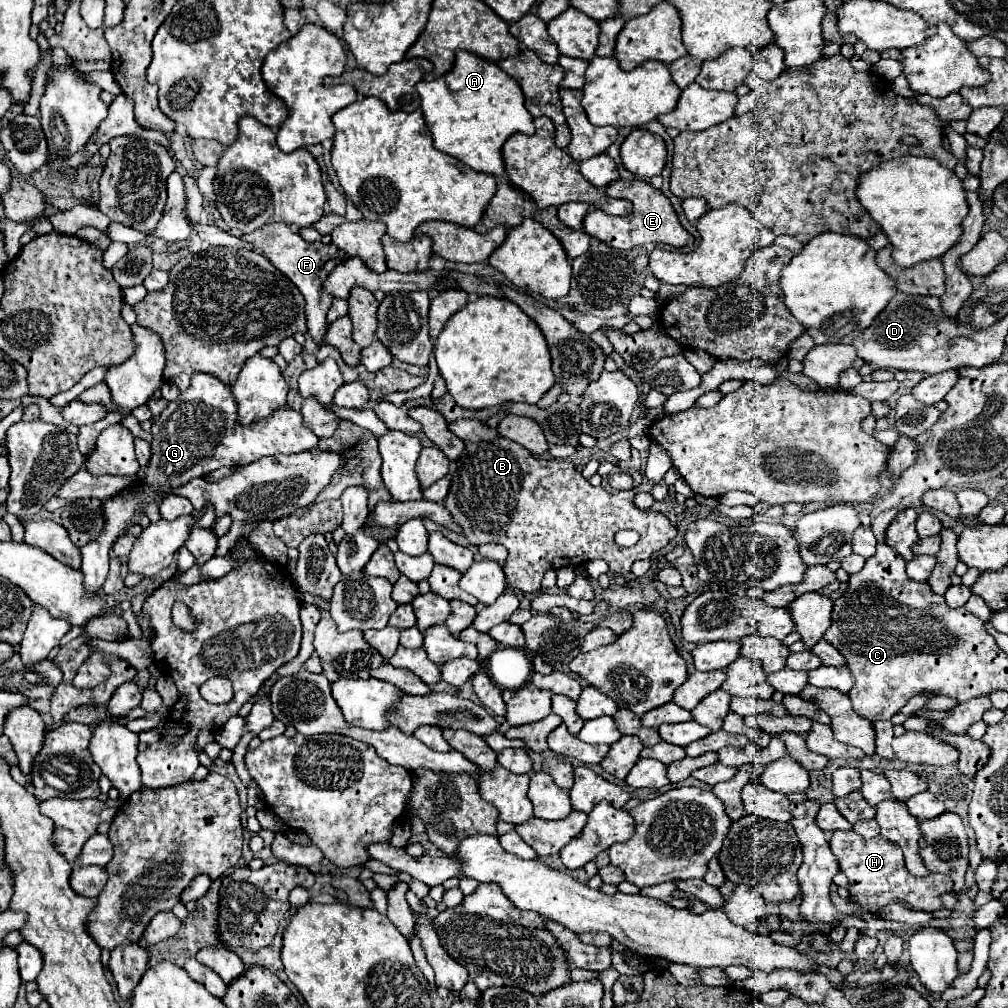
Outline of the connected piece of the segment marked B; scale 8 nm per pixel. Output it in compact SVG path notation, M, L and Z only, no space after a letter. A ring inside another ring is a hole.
M495 438L491 442L465 442L465 450L457 460L457 470L451 474L451 488L445 498L445 508L451 512L453 520L463 528L469 544L499 542L509 550L503 572L507 586L519 592L537 592L541 578L547 570L561 566L581 566L593 558L601 558L609 564L609 572L617 576L627 576L635 560L651 558L669 540L675 538L677 528L667 520L665 514L653 510L639 510L633 506L633 490L607 492L603 486L591 486L581 472L567 460L545 460L527 452L523 446L507 440ZM617 530L635 530L641 538L631 548L621 548L615 542Z

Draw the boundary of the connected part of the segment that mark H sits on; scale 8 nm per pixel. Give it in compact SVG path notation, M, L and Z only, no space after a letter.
M837 830L833 832L829 844L831 844L831 852L837 856L841 864L841 870L849 878L851 902L855 902L865 912L875 912L877 908L883 908L895 900L905 900L915 910L933 912L943 908L941 894L953 888L953 880L947 874L927 874L923 878L909 874L905 868L901 848L881 834L875 838L863 838L853 830L849 832Z

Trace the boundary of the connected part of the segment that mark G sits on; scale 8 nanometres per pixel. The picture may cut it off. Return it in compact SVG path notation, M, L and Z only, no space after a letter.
M197 372L191 376L191 386L177 396L177 400L169 402L161 412L157 424L153 424L153 442L151 442L151 460L143 470L143 482L139 488L127 490L107 502L103 502L103 512L107 516L107 524L103 536L99 540L81 548L81 572L85 596L97 594L103 588L109 570L109 550L113 542L127 532L133 524L133 516L139 508L147 508L149 502L161 502L165 492L177 488L179 484L187 484L191 478L203 478L209 472L215 472L221 466L235 468L247 466L263 456L273 454L297 454L303 450L315 448L319 442L317 436L311 436L307 428L303 428L303 418L299 412L289 406L277 408L267 420L255 420L249 426L241 426L237 422L237 402L231 394L231 386L223 384L219 378Z

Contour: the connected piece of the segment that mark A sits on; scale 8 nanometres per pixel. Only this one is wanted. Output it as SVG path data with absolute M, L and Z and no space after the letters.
M459 50L455 54L451 72L429 82L421 80L415 90L421 98L421 110L433 134L435 148L461 160L475 172L503 176L505 164L501 144L517 132L535 134L533 116L525 108L519 84L495 62L483 60L467 50Z

